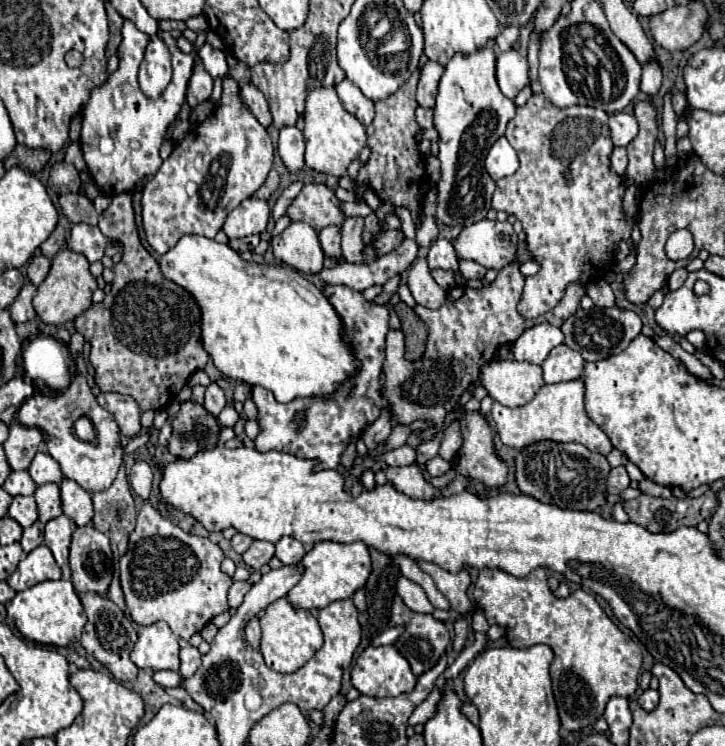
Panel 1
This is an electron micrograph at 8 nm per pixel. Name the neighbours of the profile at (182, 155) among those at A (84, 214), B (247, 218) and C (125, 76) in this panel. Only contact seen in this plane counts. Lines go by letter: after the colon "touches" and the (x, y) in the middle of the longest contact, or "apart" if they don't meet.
A: apart
B: touches (233, 208)
C: touches (157, 170)

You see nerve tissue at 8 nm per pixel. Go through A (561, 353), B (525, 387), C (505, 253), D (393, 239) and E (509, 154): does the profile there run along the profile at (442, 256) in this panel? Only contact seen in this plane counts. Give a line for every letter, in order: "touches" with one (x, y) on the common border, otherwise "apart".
A: apart
B: apart
C: touches (454, 251)
D: apart
E: apart

